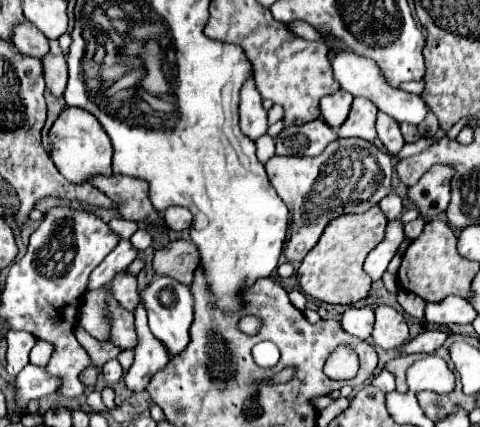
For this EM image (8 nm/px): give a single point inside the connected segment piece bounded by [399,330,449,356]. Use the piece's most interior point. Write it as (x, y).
(428, 342)

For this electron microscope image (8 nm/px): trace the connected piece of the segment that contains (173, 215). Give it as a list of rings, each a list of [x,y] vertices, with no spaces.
[[[171,206],[171,208],[167,208],[167,210],[163,212],[163,218],[165,218],[167,228],[181,232],[181,230],[185,230],[185,228],[191,226],[191,218],[193,218],[193,216],[191,216],[191,212],[189,212],[187,208]]]

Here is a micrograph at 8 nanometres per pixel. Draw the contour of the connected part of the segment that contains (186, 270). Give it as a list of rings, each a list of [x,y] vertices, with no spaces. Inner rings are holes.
[[[187,240],[169,242],[153,256],[153,270],[161,276],[171,276],[181,284],[193,282],[193,272],[199,266],[197,246]]]

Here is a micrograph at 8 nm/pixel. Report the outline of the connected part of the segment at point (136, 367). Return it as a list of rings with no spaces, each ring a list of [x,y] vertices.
[[[143,304],[137,306],[135,310],[135,332],[137,332],[137,346],[133,348],[135,352],[135,362],[129,368],[129,372],[125,374],[125,384],[129,390],[133,392],[141,392],[147,388],[151,376],[159,370],[163,370],[163,366],[169,362],[169,354],[167,348],[151,334],[149,326],[147,326],[147,312],[143,308]]]

